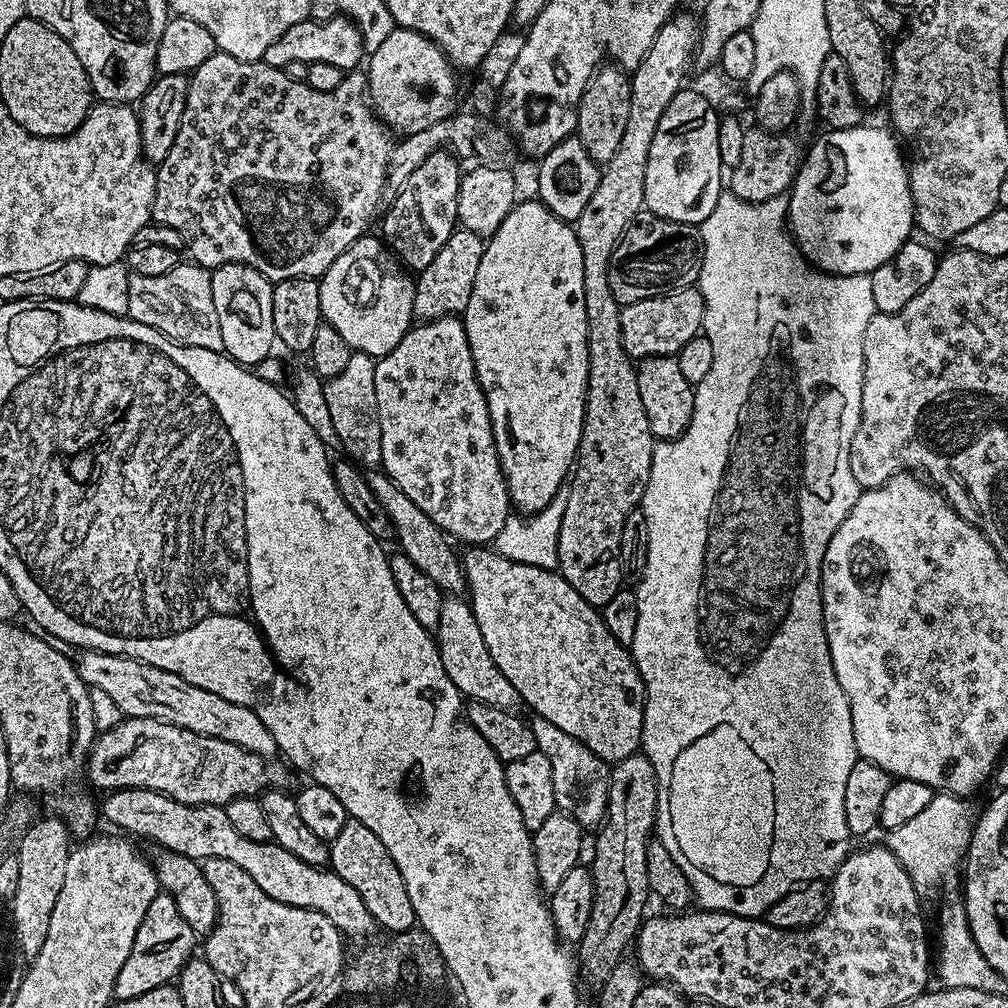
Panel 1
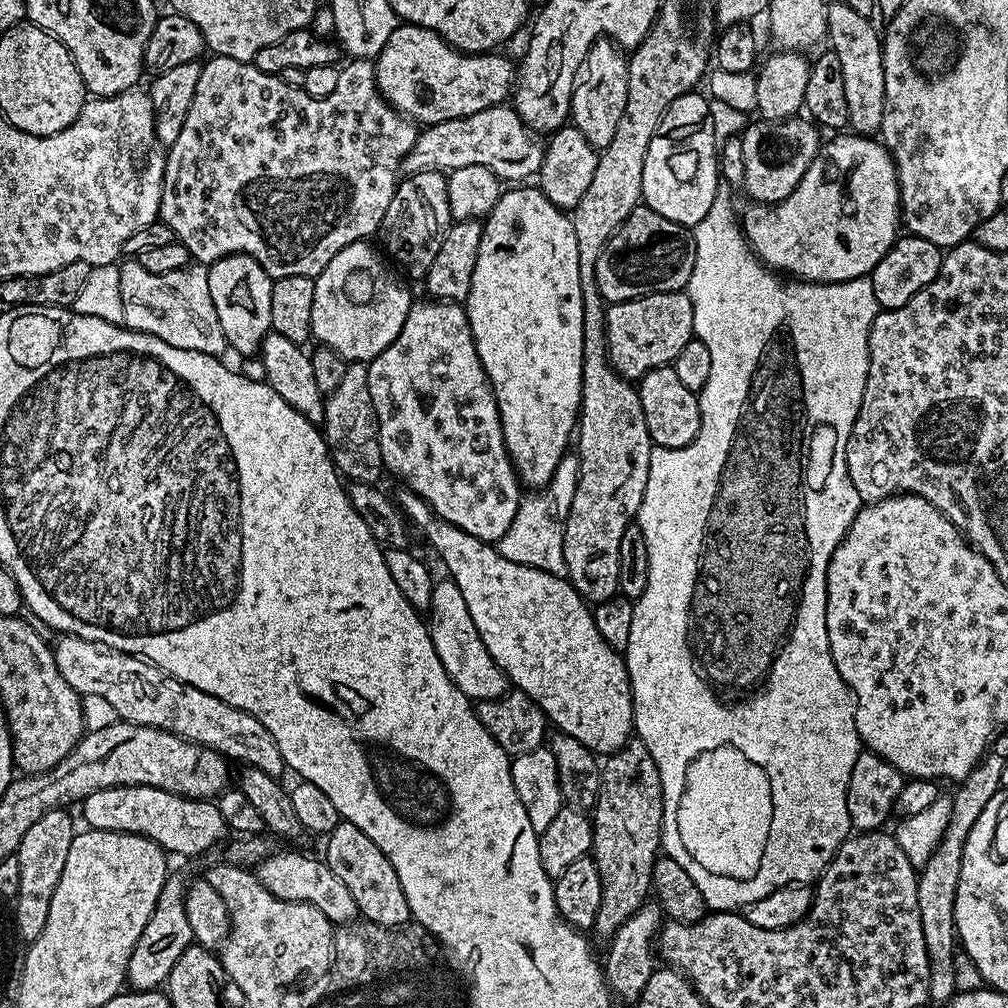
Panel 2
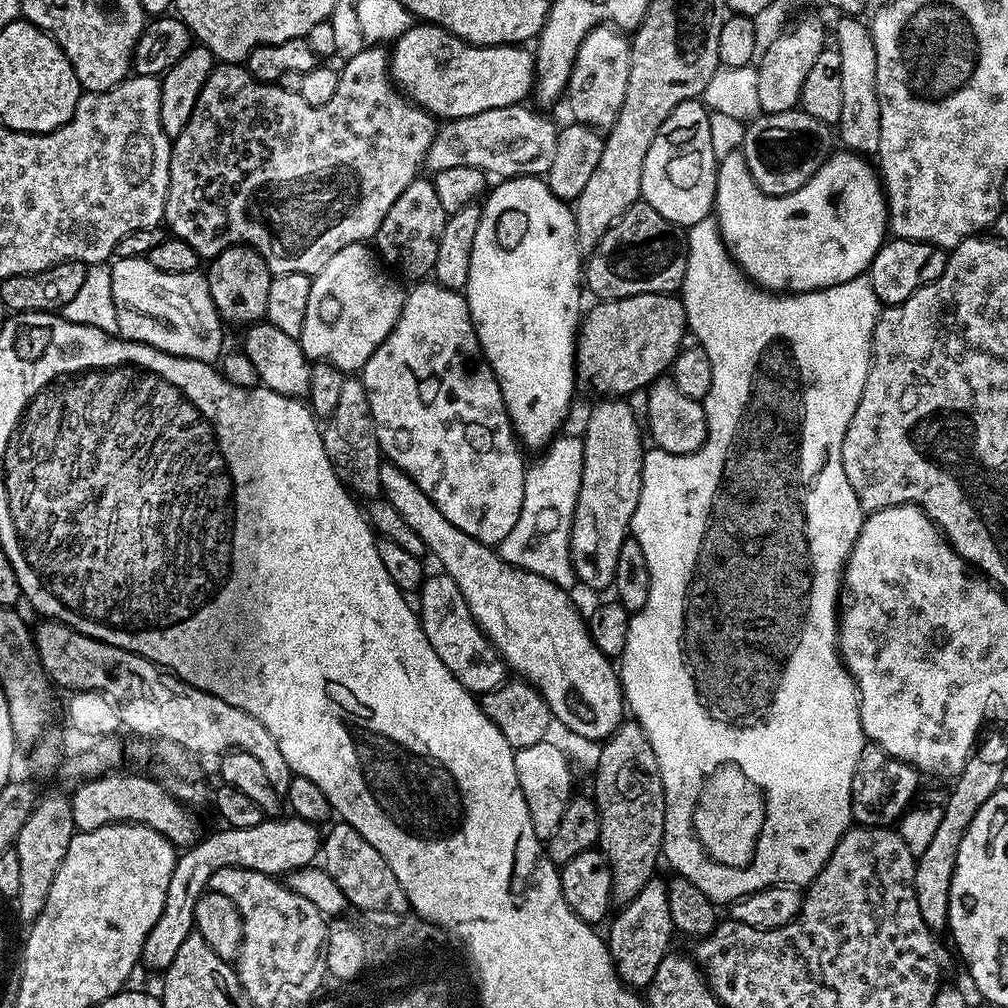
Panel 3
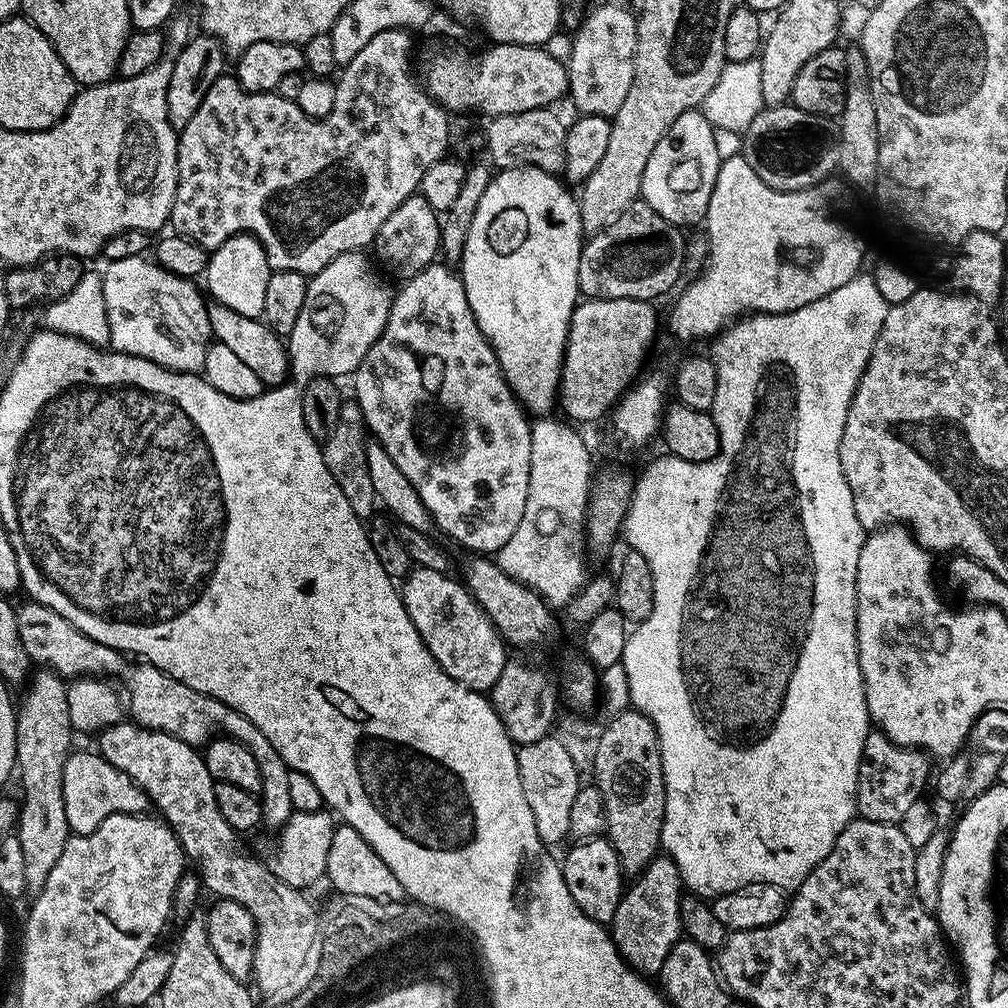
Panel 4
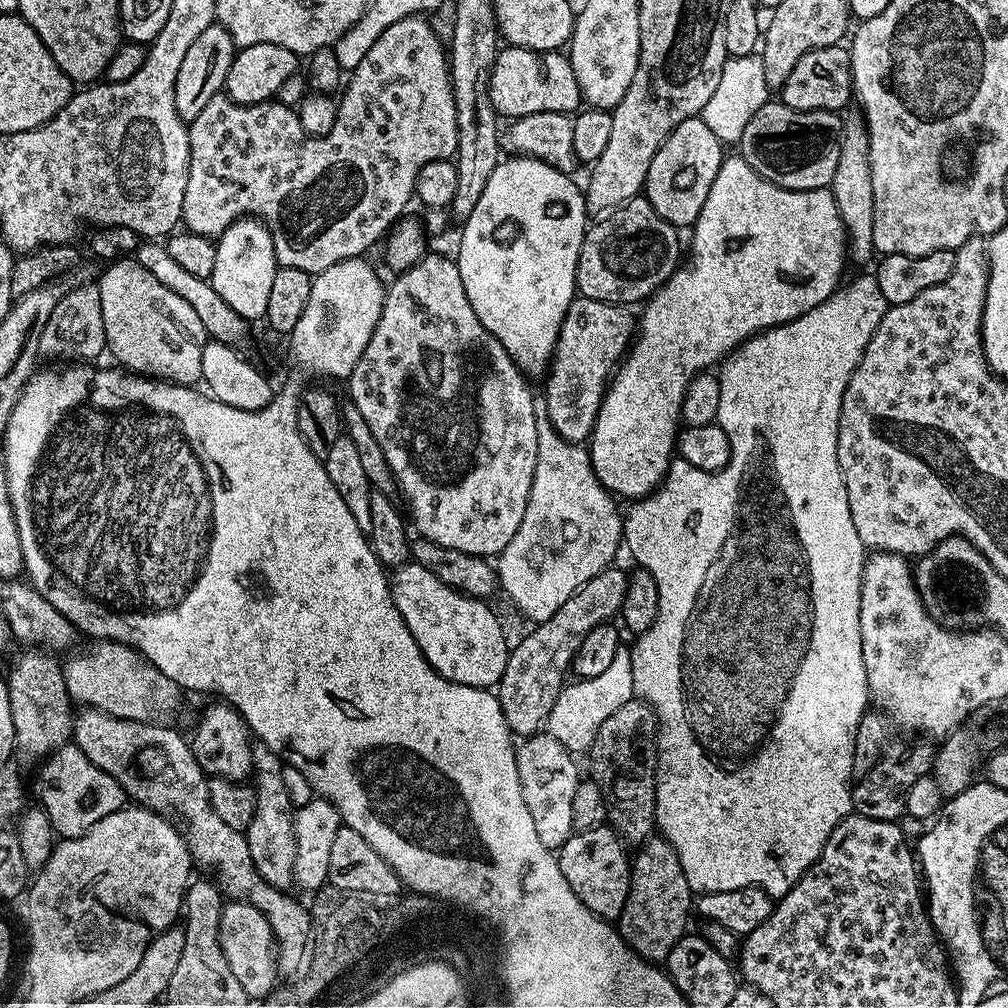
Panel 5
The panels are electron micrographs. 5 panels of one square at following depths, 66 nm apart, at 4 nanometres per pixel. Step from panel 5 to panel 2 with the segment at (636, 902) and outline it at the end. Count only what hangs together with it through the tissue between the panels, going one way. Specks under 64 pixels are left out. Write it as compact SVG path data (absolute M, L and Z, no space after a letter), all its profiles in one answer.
M646 902L626 922L622 924L607 941L608 953L602 956L604 981L613 997L628 1006L635 1005L642 990L646 990L646 982L650 982L650 974L658 967L658 952L654 945L657 943L662 927L662 911L656 902Z

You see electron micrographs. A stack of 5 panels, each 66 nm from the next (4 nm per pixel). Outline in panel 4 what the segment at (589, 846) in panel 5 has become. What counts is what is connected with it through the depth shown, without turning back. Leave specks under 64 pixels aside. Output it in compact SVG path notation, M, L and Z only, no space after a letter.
M593 836L591 840L581 840L571 846L573 848L565 854L564 860L562 856L564 881L566 890L570 890L570 898L578 902L578 910L582 910L586 918L594 918L594 922L605 926L611 925L614 910L618 910L618 902L626 887L626 873L620 866L614 846L604 836Z

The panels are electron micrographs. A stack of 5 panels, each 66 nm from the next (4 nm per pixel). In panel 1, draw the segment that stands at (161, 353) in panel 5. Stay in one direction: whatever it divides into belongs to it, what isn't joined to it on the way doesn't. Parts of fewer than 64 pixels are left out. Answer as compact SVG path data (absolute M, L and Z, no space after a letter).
M182 262L174 270L158 274L158 278L130 275L128 315L184 346L224 352L218 313L214 311L212 272L195 262Z

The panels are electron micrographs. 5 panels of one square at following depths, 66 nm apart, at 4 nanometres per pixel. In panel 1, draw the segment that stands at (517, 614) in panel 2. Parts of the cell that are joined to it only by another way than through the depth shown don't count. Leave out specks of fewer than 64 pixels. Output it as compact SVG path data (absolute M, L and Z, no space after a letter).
M472 546L467 549L468 553L463 553L462 563L464 566L464 579L466 581L466 599L472 606L472 613L478 622L478 630L482 630L482 638L486 642L486 650L490 650L490 658L494 658L494 666L510 678L510 686L518 690L521 701L529 704L535 715L546 718L546 722L554 722L558 730L566 730L574 738L578 738L587 746L595 756L600 757L605 762L615 762L627 756L637 755L644 738L644 679L640 677L640 671L636 668L636 663L632 661L631 651L625 645L619 644L606 630L606 622L603 615L593 604L588 604L570 582L561 576L559 571L550 568L539 568L538 566L526 566L522 562L510 562L502 554L488 546Z

